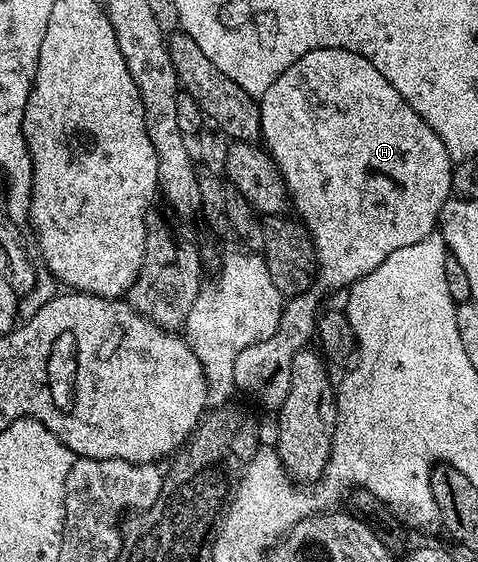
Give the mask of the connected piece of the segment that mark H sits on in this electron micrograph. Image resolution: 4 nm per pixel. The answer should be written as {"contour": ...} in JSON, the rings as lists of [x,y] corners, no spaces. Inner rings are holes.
{"contour":[[[321,48],[320,50],[312,50],[308,54],[304,54],[304,58],[292,62],[292,66],[288,66],[288,70],[284,70],[284,74],[280,74],[276,78],[276,82],[272,82],[272,86],[268,86],[268,90],[261,96],[260,122],[262,123],[261,143],[266,151],[270,153],[274,165],[280,170],[280,174],[286,183],[289,203],[292,208],[298,211],[296,213],[297,219],[305,224],[310,232],[314,249],[318,255],[317,290],[302,292],[299,296],[289,297],[282,305],[276,334],[272,334],[272,338],[264,338],[264,342],[256,342],[252,346],[240,350],[240,354],[236,358],[232,379],[233,386],[238,387],[244,395],[259,400],[264,407],[277,410],[281,408],[284,398],[288,398],[288,390],[292,382],[292,358],[296,358],[300,349],[307,347],[315,339],[316,317],[320,312],[318,303],[322,300],[318,291],[334,292],[337,288],[349,289],[357,280],[364,278],[370,271],[376,270],[390,254],[406,246],[413,246],[436,231],[440,224],[442,208],[452,196],[450,187],[452,186],[454,170],[448,150],[444,146],[444,142],[440,142],[436,130],[432,130],[432,126],[428,126],[428,122],[424,122],[424,118],[420,118],[420,114],[416,114],[416,110],[412,110],[412,106],[408,106],[408,102],[404,102],[404,98],[400,98],[400,94],[392,86],[392,82],[388,82],[388,78],[384,78],[384,74],[380,74],[380,70],[376,70],[376,66],[372,66],[372,62],[368,62],[368,58],[364,58],[352,50]]]}

